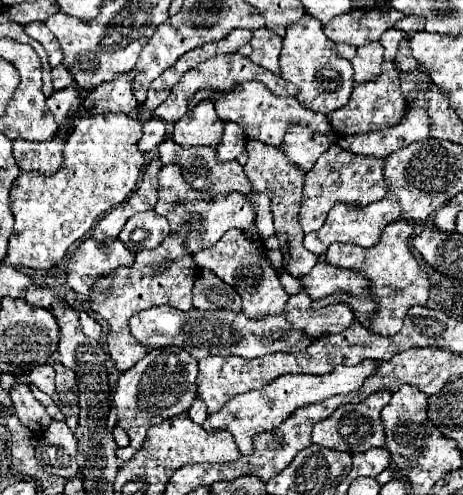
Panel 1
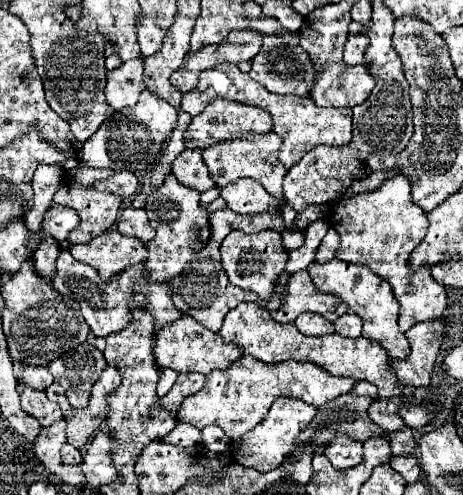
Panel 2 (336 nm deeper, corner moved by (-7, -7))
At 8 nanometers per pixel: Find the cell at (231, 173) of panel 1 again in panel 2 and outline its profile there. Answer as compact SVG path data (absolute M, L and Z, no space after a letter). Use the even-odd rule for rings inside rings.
M183 150L181 156L173 162L173 174L181 184L195 188L197 192L205 192L215 186L207 172L207 166L203 164L201 150Z

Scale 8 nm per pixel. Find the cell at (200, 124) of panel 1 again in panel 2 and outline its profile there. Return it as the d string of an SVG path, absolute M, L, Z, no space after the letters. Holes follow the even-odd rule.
M275 132L269 134L247 134L247 138L237 138L237 140L229 140L229 142L219 142L211 148L203 150L203 160L209 168L211 178L215 180L215 184L227 186L239 178L253 178L257 182L263 184L263 188L271 194L271 196L279 196L283 200L283 176L287 172L287 168L283 168L283 164L279 162L279 146L281 140Z

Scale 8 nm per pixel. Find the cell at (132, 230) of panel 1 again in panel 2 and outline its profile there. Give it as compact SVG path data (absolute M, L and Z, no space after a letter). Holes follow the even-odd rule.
M125 208L119 216L117 228L121 234L127 236L135 236L139 238L143 244L149 242L155 236L155 230L149 224L149 218L145 214L145 208Z

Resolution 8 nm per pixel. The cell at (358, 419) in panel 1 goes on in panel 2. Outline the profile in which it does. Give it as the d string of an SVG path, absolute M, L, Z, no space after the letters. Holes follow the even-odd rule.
M337 434L333 442L325 448L325 456L337 470L355 468L363 460L363 444L351 440L351 436Z

